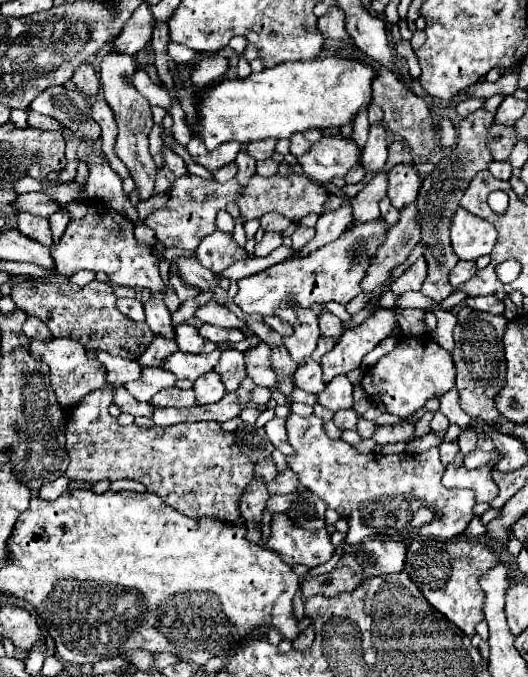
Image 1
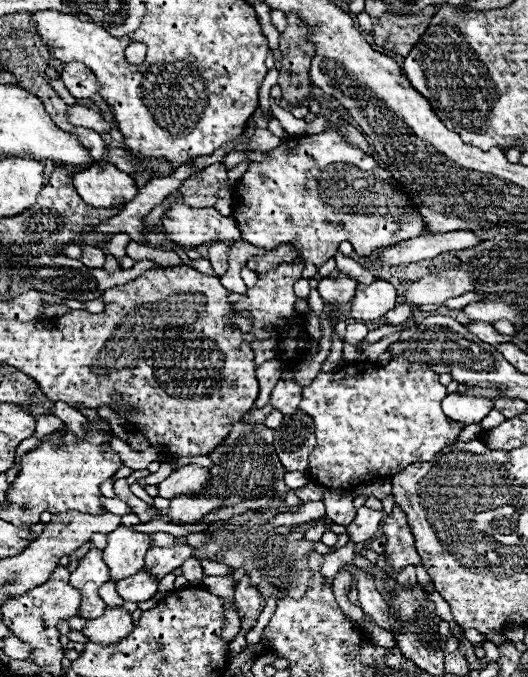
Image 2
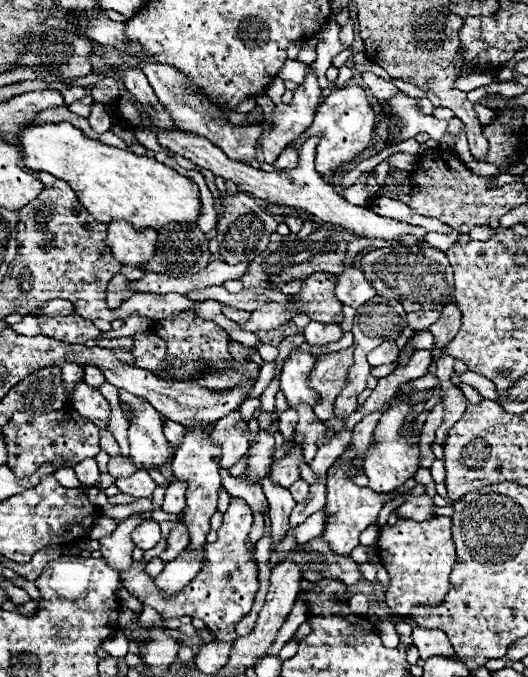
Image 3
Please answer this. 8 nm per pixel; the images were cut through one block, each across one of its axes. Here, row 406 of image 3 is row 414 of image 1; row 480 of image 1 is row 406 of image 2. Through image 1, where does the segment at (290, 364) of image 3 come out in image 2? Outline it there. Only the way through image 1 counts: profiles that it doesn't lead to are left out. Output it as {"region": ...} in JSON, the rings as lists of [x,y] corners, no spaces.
{"region":[[[396,356],[386,366],[372,366],[362,362],[360,366],[344,366],[338,372],[320,372],[310,386],[302,390],[300,410],[308,412],[316,426],[318,444],[310,454],[310,476],[314,482],[326,488],[350,488],[368,484],[376,478],[386,478],[402,472],[410,464],[428,462],[436,452],[454,444],[462,430],[460,422],[454,422],[442,414],[442,400],[448,394],[446,386],[438,382],[438,372],[426,364],[412,362],[406,356]]]}

